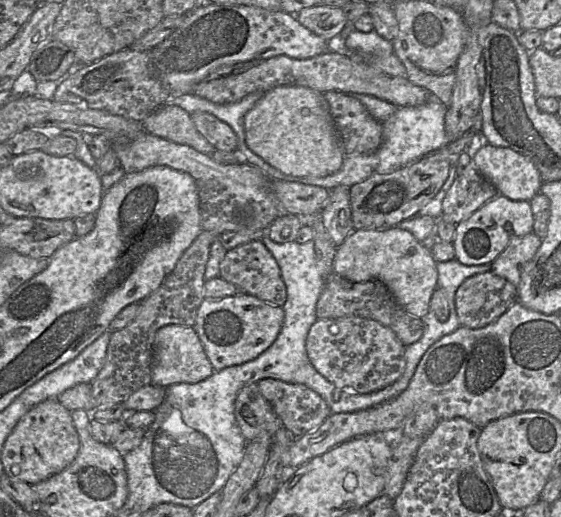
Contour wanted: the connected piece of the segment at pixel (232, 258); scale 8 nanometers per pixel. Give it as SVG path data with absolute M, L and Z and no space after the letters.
M254 240L227 251L220 263L219 276L247 293L272 305L282 307L287 298L286 285L272 253L261 240Z

